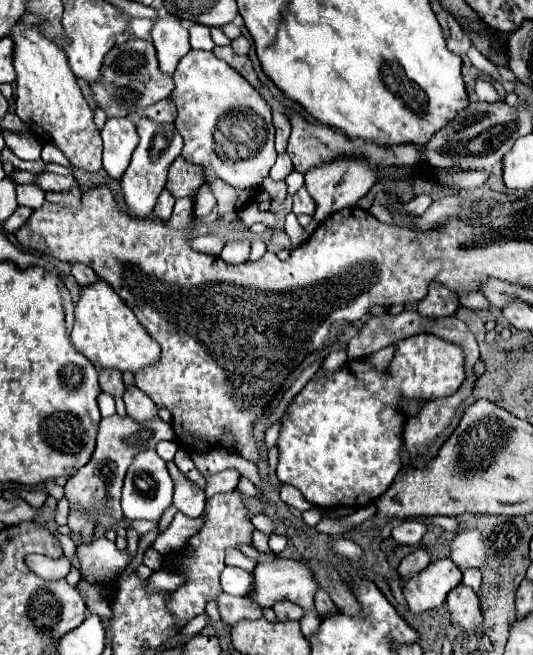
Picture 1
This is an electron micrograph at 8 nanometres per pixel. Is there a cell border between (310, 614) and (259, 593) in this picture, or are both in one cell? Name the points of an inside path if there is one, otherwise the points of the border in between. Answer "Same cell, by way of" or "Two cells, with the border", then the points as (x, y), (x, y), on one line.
Same cell, by way of (297, 587)

